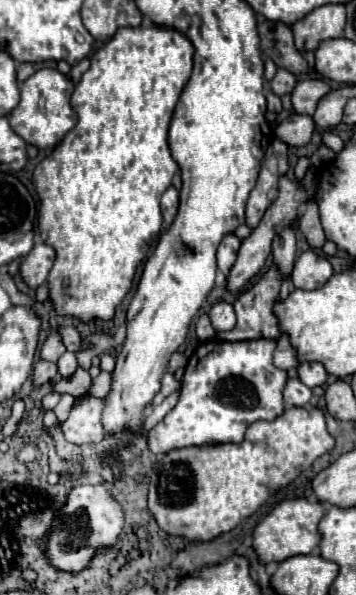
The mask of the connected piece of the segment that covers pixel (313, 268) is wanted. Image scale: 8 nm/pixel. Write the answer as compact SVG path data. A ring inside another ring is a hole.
M306 250L294 262L292 284L300 290L316 290L324 286L330 276L332 276L330 262L318 256L314 250Z

